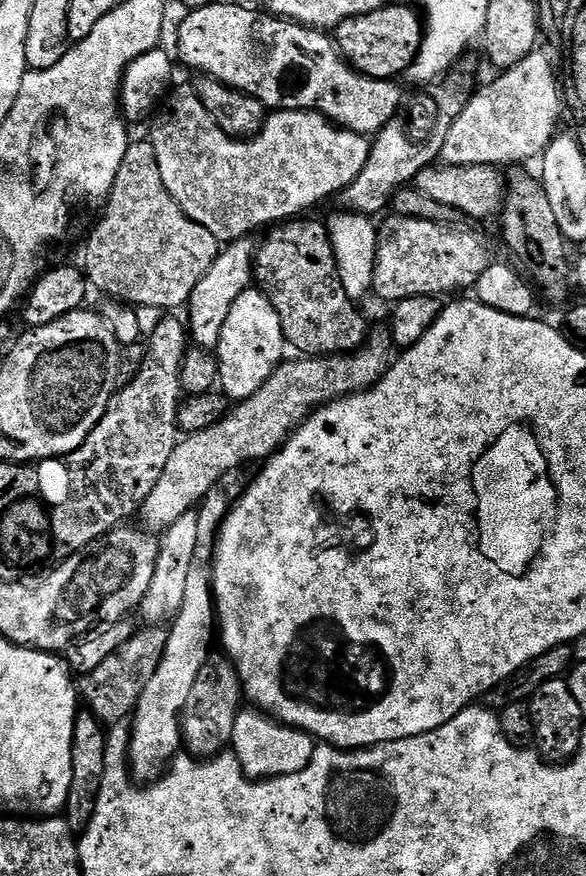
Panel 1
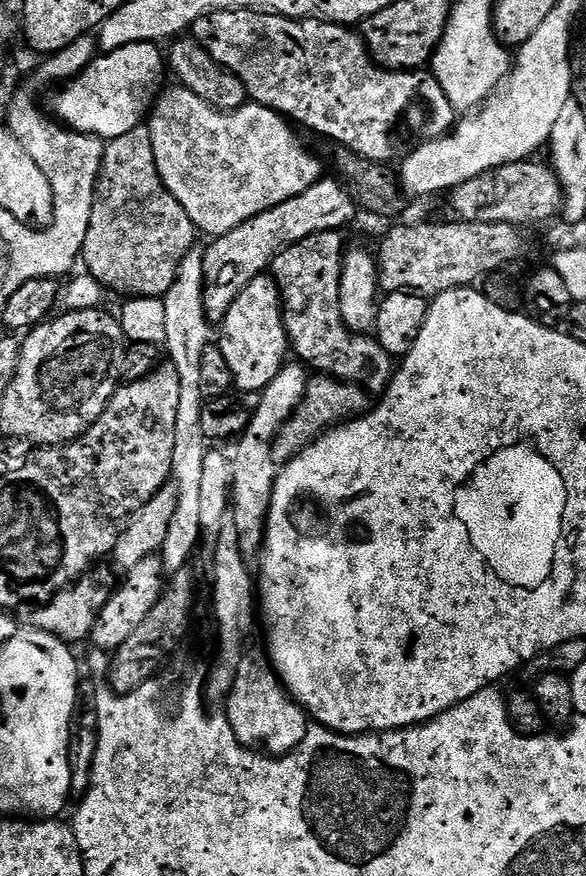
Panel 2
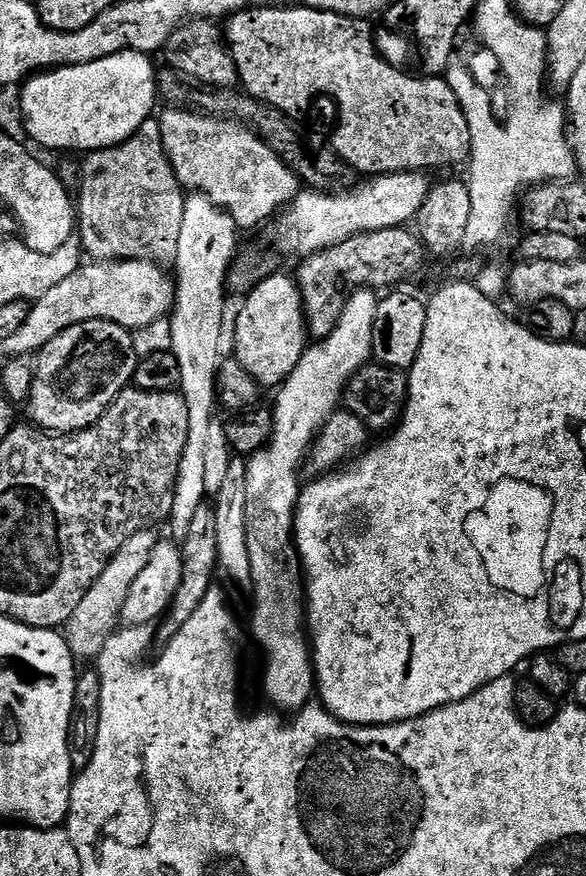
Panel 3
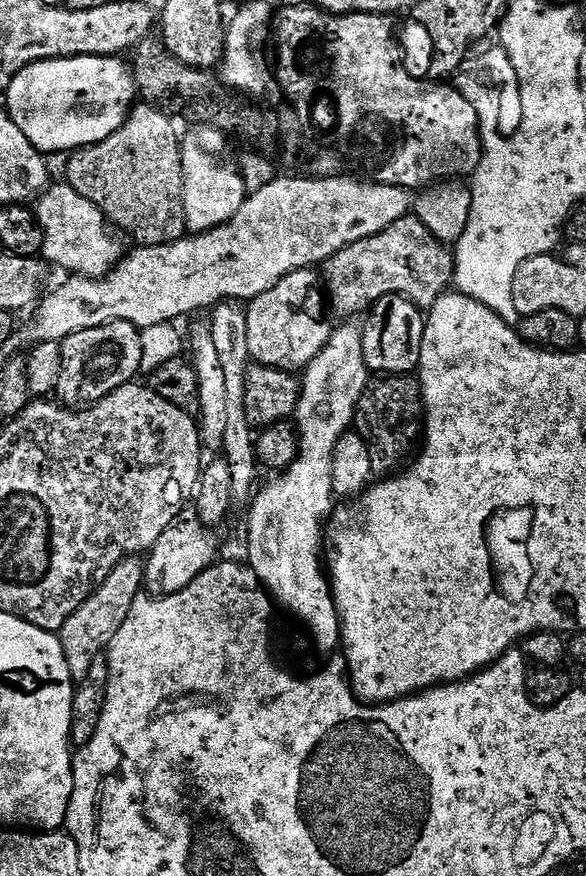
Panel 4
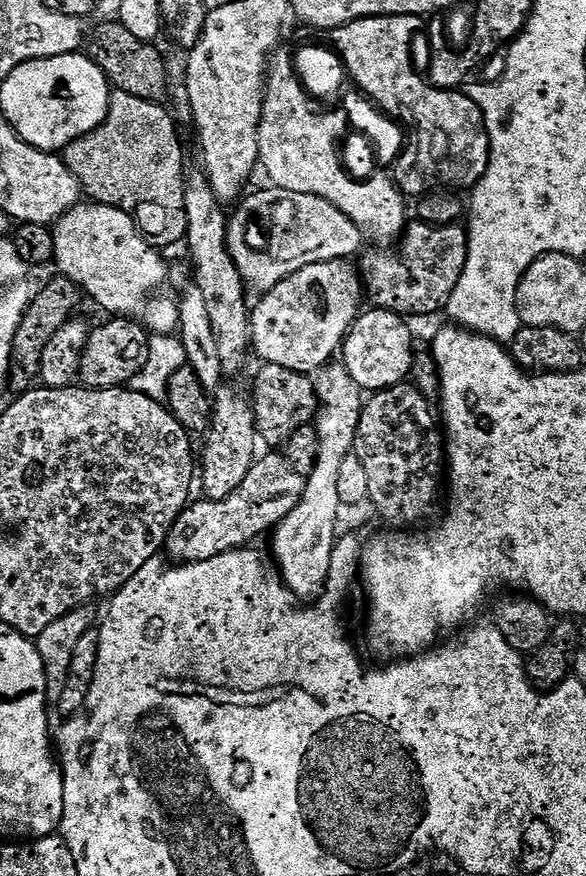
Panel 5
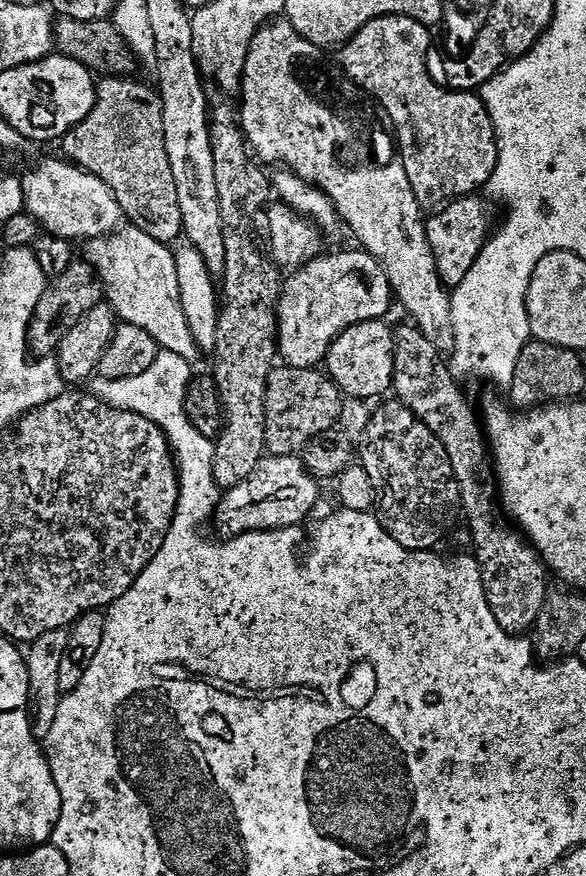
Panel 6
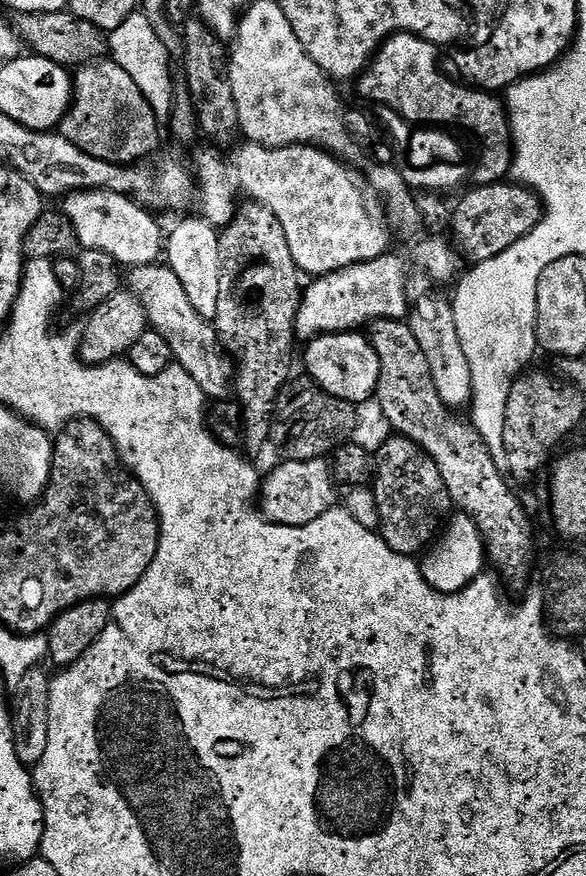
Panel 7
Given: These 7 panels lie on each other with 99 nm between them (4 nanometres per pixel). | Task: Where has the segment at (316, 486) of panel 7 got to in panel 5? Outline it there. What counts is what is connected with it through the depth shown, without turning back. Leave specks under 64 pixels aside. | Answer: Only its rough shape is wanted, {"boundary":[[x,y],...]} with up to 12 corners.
{"boundary":[[259,457],[220,501],[193,501],[165,540],[178,564],[253,543],[294,510],[305,477]]}

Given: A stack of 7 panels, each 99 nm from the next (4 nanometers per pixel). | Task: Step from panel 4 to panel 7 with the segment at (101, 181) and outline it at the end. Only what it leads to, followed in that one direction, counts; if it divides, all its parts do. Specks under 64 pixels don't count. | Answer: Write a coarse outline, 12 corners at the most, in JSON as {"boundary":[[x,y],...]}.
{"boundary":[[111,58],[74,72],[58,125],[111,164],[147,161],[160,125]]}

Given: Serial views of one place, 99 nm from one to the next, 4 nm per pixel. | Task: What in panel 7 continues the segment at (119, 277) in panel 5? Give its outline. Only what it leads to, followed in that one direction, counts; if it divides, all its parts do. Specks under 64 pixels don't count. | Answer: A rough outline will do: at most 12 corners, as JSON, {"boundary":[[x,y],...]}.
{"boundary":[[164,262],[127,273],[149,325],[205,397],[223,401],[233,365],[213,325]]}

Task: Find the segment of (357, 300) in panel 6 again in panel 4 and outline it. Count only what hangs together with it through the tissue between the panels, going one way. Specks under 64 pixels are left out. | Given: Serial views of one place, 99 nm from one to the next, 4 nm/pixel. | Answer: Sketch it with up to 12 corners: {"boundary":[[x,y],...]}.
{"boundary":[[291,272],[247,305],[252,360],[296,374],[324,349],[326,289]]}

